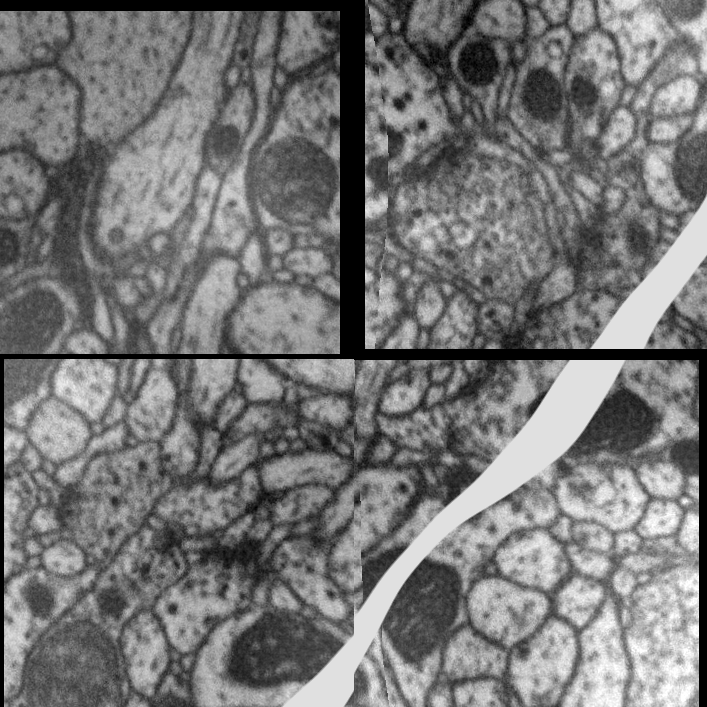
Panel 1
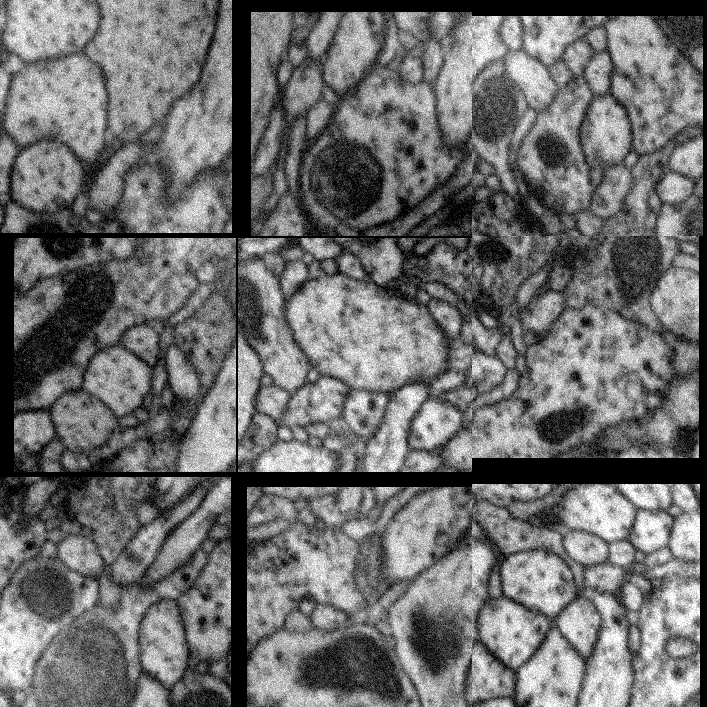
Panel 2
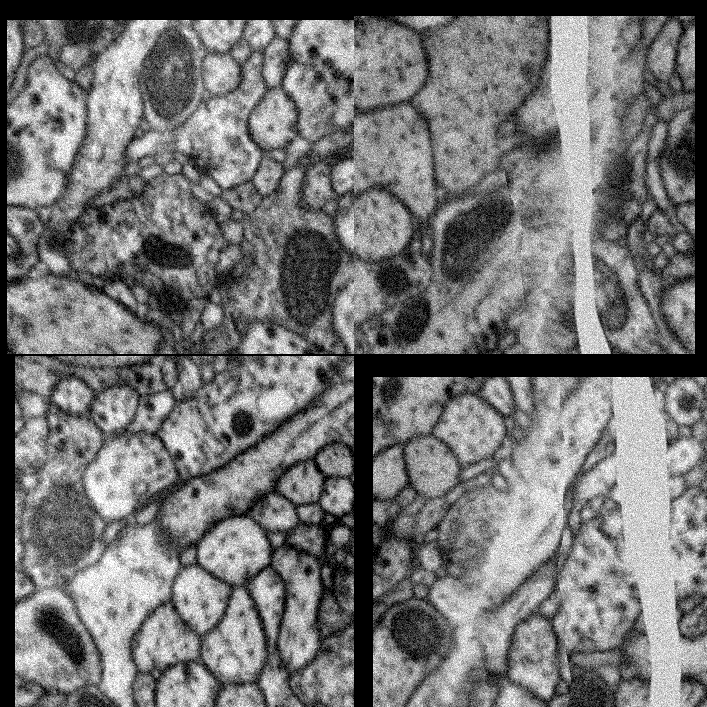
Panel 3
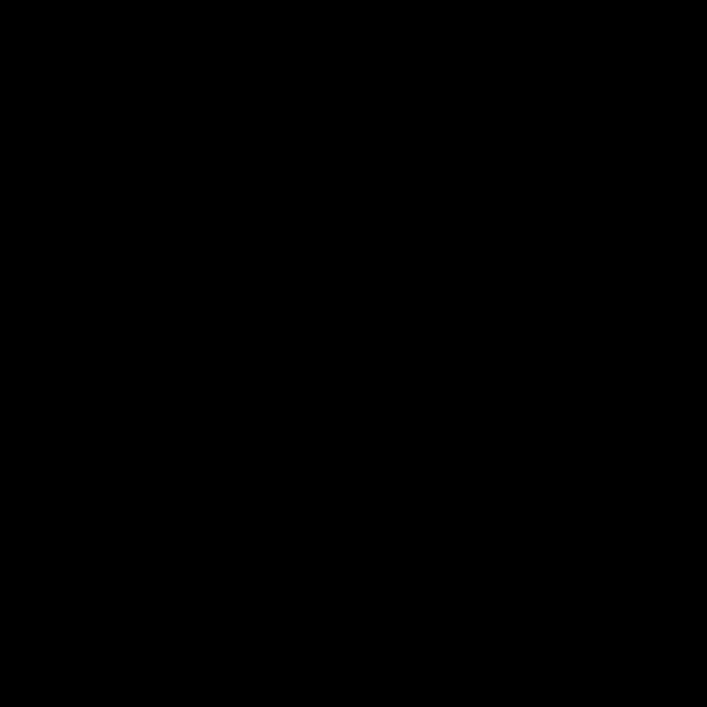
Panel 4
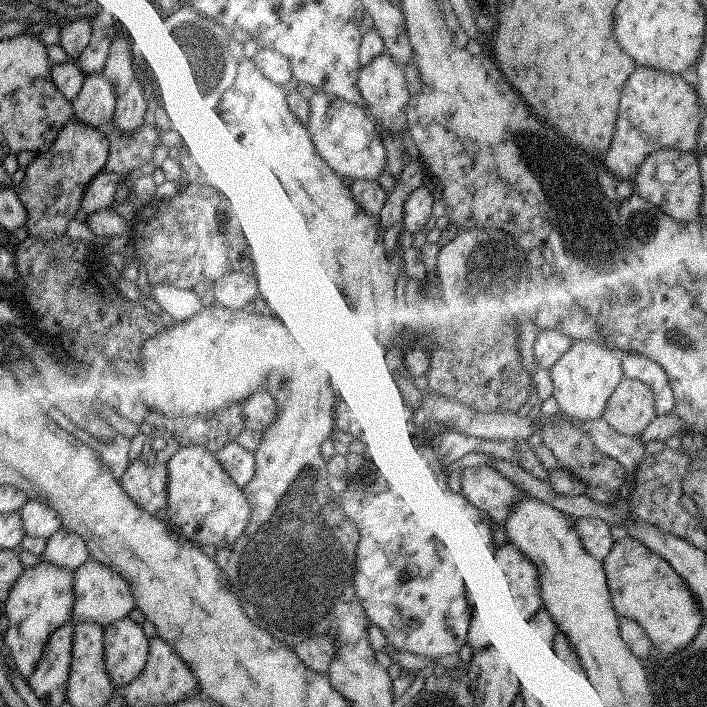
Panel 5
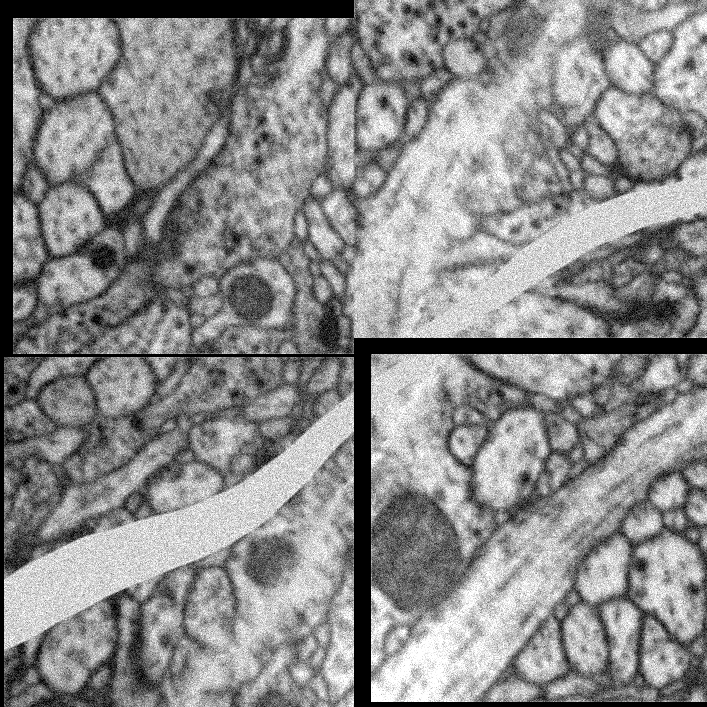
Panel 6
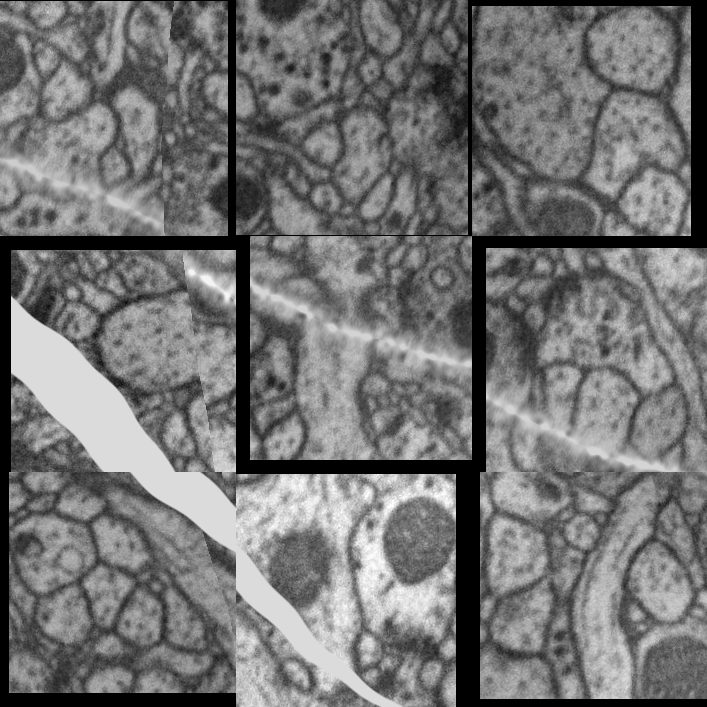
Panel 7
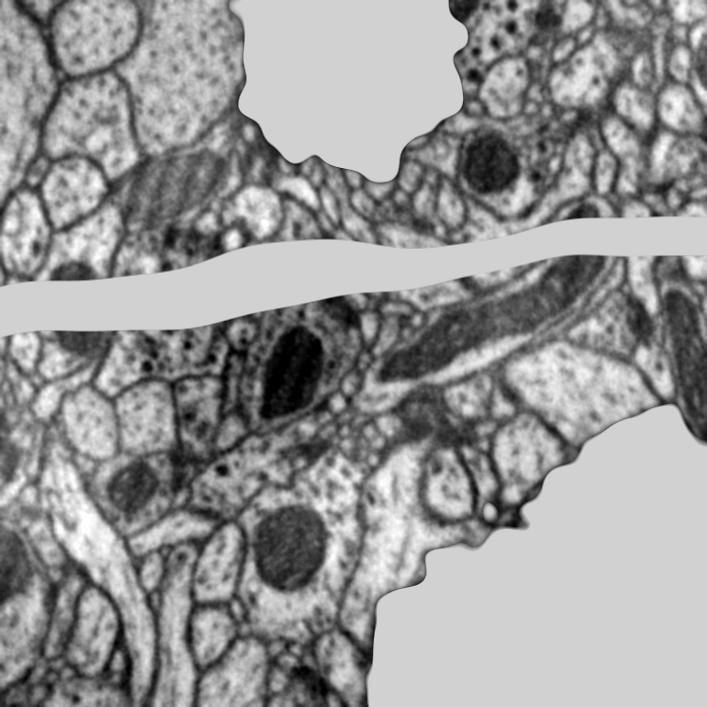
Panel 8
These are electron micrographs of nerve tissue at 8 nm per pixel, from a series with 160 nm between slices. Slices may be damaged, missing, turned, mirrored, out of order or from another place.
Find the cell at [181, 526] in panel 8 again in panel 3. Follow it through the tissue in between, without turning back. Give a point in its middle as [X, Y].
[679, 458]

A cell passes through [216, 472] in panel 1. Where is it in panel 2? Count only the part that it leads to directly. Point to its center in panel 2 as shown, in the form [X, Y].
[187, 539]

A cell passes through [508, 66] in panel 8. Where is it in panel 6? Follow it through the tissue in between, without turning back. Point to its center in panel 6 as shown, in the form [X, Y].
[464, 59]

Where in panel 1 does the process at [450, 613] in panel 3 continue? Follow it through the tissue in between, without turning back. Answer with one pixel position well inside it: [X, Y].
[65, 559]

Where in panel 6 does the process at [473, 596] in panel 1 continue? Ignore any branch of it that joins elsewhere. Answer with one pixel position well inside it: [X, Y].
[585, 639]

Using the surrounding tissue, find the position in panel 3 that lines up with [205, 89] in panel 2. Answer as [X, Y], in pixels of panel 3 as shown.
[530, 101]

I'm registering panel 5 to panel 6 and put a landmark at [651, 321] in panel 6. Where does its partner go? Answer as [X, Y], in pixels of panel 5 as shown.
[67, 341]

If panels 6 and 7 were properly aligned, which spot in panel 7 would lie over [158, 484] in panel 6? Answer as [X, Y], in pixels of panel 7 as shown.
[546, 485]

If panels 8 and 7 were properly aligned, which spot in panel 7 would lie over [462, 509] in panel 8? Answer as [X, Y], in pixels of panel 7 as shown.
[239, 483]

